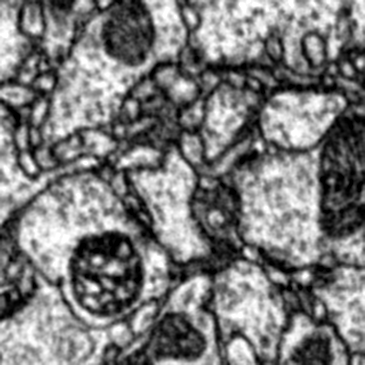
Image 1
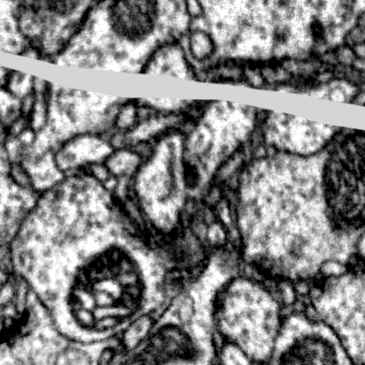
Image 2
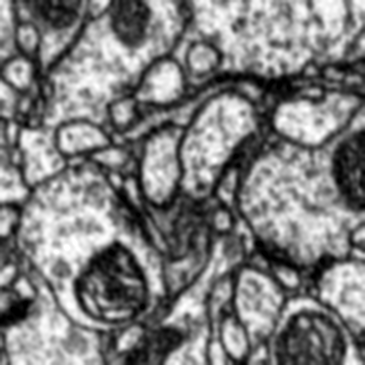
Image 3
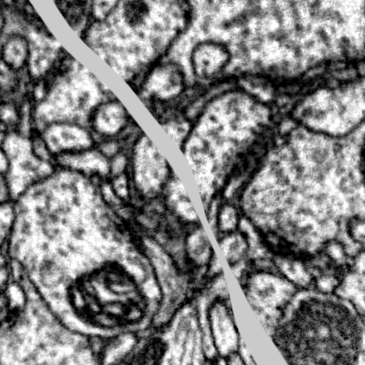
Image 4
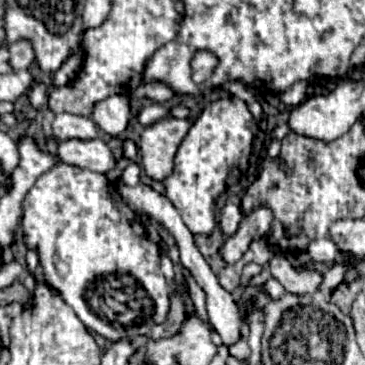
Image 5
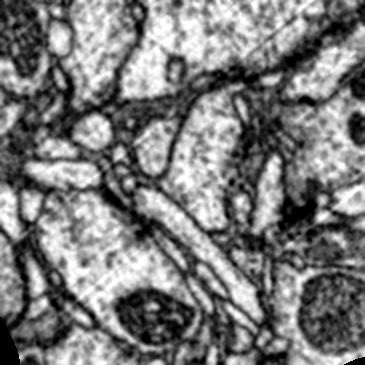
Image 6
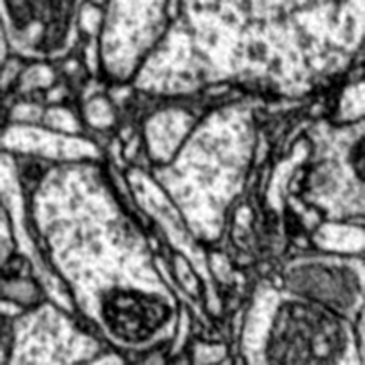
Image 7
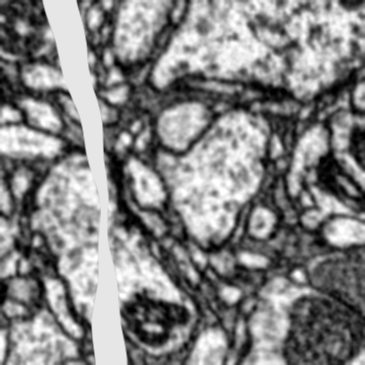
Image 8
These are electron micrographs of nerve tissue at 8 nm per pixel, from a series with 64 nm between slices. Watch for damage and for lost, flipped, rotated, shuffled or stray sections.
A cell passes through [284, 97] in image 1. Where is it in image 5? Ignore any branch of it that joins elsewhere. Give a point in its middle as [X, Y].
[326, 118]

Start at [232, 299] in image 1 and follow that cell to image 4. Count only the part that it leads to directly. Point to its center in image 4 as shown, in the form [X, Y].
[269, 293]

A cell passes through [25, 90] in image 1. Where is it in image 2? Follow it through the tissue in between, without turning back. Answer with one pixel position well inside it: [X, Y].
[7, 109]

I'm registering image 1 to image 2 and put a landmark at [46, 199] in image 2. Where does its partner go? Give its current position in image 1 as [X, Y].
[49, 187]

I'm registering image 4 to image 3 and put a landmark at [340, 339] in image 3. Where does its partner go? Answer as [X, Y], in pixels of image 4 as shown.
[353, 331]

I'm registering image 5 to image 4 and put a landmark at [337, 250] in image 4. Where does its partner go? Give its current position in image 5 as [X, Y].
[327, 256]

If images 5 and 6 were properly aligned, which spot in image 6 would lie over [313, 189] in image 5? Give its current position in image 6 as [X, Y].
[311, 160]

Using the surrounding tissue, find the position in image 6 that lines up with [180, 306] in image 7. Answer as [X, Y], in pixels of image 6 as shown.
[207, 304]

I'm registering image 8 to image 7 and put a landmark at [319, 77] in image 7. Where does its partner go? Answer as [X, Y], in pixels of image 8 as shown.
[328, 76]

